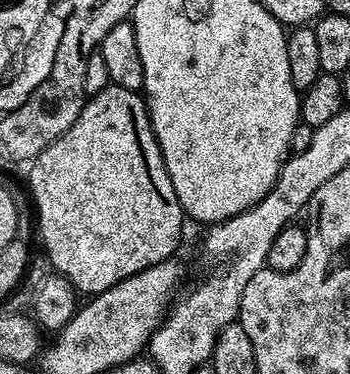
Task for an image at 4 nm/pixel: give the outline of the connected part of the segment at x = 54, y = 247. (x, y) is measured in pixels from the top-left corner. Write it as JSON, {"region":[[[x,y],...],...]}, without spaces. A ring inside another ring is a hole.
{"region":[[[109,84],[104,91],[93,94],[83,104],[76,123],[35,157],[29,169],[28,193],[36,215],[38,211],[42,245],[54,264],[51,266],[69,279],[79,294],[103,293],[108,287],[175,256],[182,237],[182,204],[176,199],[172,179],[164,167],[141,92]]]}

